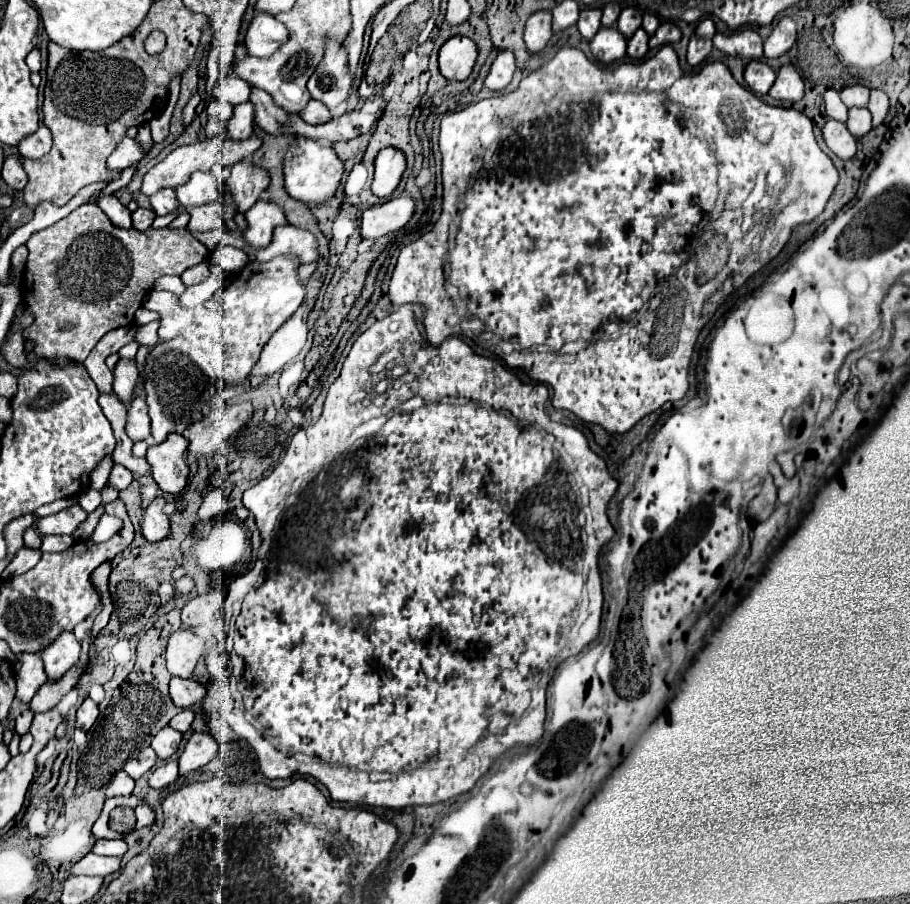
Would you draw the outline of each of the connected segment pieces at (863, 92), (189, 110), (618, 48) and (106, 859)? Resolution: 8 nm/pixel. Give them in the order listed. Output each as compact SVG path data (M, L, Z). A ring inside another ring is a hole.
M853 84L843 88L841 92L841 100L851 108L851 106L867 106L869 102L869 88L861 86L861 84Z
M195 93L187 103L187 106L183 111L183 122L185 127L187 127L194 120L196 116L195 109L197 105L200 103L200 101L201 97L198 93Z
M601 28L589 42L589 46L597 62L613 64L615 60L621 60L625 56L627 40L621 36L617 28Z
M87 854L87 856L83 856L79 862L75 862L71 866L71 874L75 874L75 876L79 876L79 874L107 876L107 874L119 870L119 862L121 862L121 858L115 858L115 856Z

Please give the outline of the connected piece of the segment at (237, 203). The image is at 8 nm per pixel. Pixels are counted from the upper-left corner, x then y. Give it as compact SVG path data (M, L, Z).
M239 162L231 168L227 186L235 210L247 212L257 202L259 194L269 186L269 174L251 162Z

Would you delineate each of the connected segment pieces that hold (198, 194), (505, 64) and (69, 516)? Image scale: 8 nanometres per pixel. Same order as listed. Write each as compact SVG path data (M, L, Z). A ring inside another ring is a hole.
M195 172L187 184L175 188L183 208L195 208L221 200L221 180L213 172Z
M501 50L499 56L495 58L489 76L485 78L485 86L489 90L503 90L515 74L515 56L507 50Z
M71 506L67 510L53 514L53 516L39 518L37 530L41 534L73 534L85 518L87 518L87 512L83 512L83 508Z

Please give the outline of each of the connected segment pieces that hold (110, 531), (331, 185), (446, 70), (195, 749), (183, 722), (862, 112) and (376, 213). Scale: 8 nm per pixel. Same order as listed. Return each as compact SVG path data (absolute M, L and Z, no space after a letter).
M103 514L103 516L99 518L93 534L91 534L91 540L95 540L97 544L99 544L99 542L107 542L119 528L121 528L121 520L117 520L117 518L109 516L109 514Z
M297 136L295 144L285 154L285 190L291 198L307 206L327 204L327 200L333 198L339 188L343 170L345 166L333 148L325 148L315 140Z
M453 36L439 48L439 72L447 80L465 80L475 66L477 54L477 44L469 36Z
M199 732L193 734L183 750L183 754L179 756L179 772L181 776L189 774L191 770L203 768L209 760L213 760L219 752L217 740L209 734L209 732Z
M181 710L171 722L169 722L169 726L173 726L175 730L179 730L179 732L187 732L189 728L191 728L191 724L193 724L193 718L195 718L195 714L193 714L193 710Z
M851 108L849 110L849 120L847 120L847 128L855 138L865 136L873 124L871 124L871 112L867 108Z
M401 194L379 206L373 206L361 216L363 238L381 238L389 232L403 228L415 214L415 198Z

